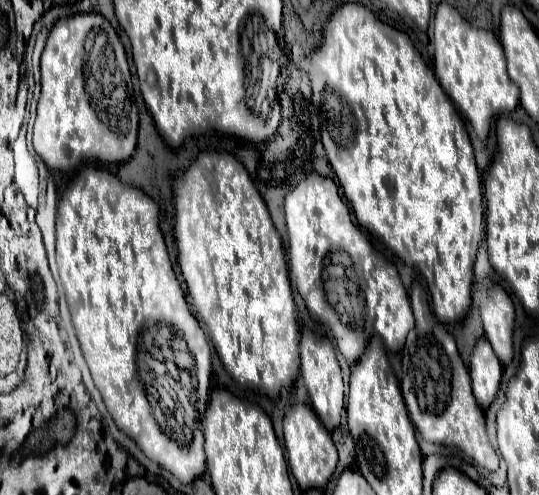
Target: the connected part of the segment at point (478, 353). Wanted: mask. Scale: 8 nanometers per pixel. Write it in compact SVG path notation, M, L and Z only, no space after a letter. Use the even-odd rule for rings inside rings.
M480 337L474 345L470 357L470 377L478 405L482 409L488 409L500 387L502 363L496 353L492 353L492 345L488 345L486 337Z

